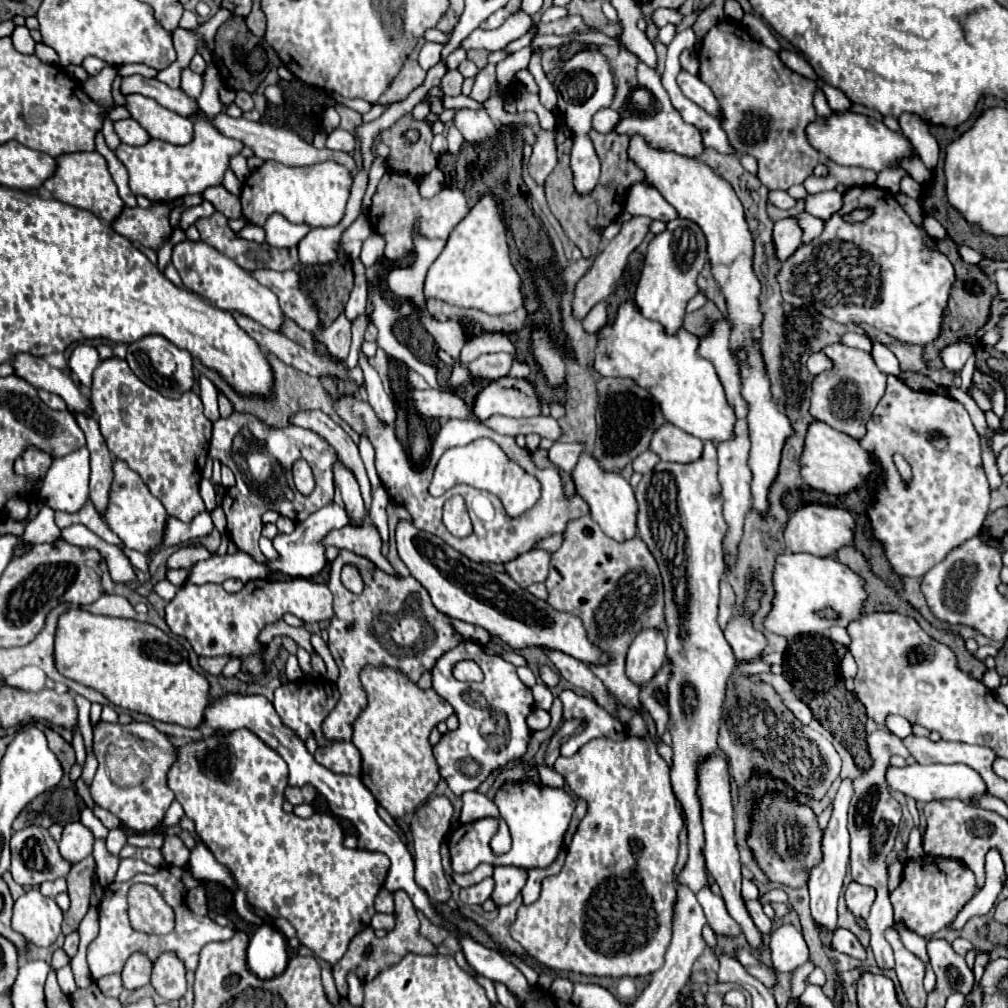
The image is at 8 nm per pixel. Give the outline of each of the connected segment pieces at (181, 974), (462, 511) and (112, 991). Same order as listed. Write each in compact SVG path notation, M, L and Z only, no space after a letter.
M162 954L154 962L152 970L154 990L166 1000L180 1000L186 992L186 972L184 964L172 954Z
M452 496L446 504L444 504L444 526L458 538L464 538L472 532L472 522L466 510L466 504L460 496Z
M112 974L112 976L104 976L100 980L96 980L100 992L104 996L112 996L116 998L120 992L122 992L122 984L120 984L120 974Z

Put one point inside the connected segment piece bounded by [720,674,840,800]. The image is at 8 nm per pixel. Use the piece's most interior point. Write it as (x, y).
(757, 733)

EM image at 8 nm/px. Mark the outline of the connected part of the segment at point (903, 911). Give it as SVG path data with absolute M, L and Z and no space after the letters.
M926 856L920 862L910 862L904 868L902 882L896 890L892 890L890 900L894 906L894 922L904 928L916 932L918 936L930 938L944 926L948 926L960 908L974 896L976 880L972 870L954 858L932 858Z

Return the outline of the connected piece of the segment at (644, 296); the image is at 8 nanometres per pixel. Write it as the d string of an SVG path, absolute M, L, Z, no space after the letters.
M674 218L662 234L656 234L648 244L640 280L636 286L636 306L648 320L664 324L666 332L676 332L684 320L686 302L698 294L696 278L708 260L706 236L700 226L686 218Z

